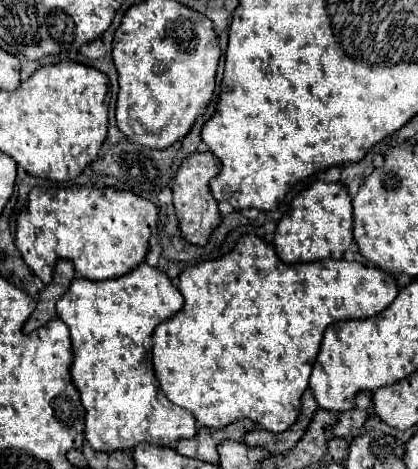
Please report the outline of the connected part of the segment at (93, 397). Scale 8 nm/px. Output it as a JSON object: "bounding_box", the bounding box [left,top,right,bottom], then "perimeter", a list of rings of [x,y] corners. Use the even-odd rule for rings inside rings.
{"bounding_box":[57,263,197,451],"perimeter":[[[147,263],[137,265],[123,277],[97,283],[75,277],[69,285],[69,291],[57,301],[57,315],[71,331],[71,379],[79,391],[81,405],[85,407],[85,439],[95,451],[133,449],[141,441],[175,447],[177,439],[191,439],[197,433],[197,421],[193,415],[179,405],[173,405],[163,395],[151,365],[153,329],[161,321],[173,317],[181,307],[183,295],[173,287],[171,279]]]}

